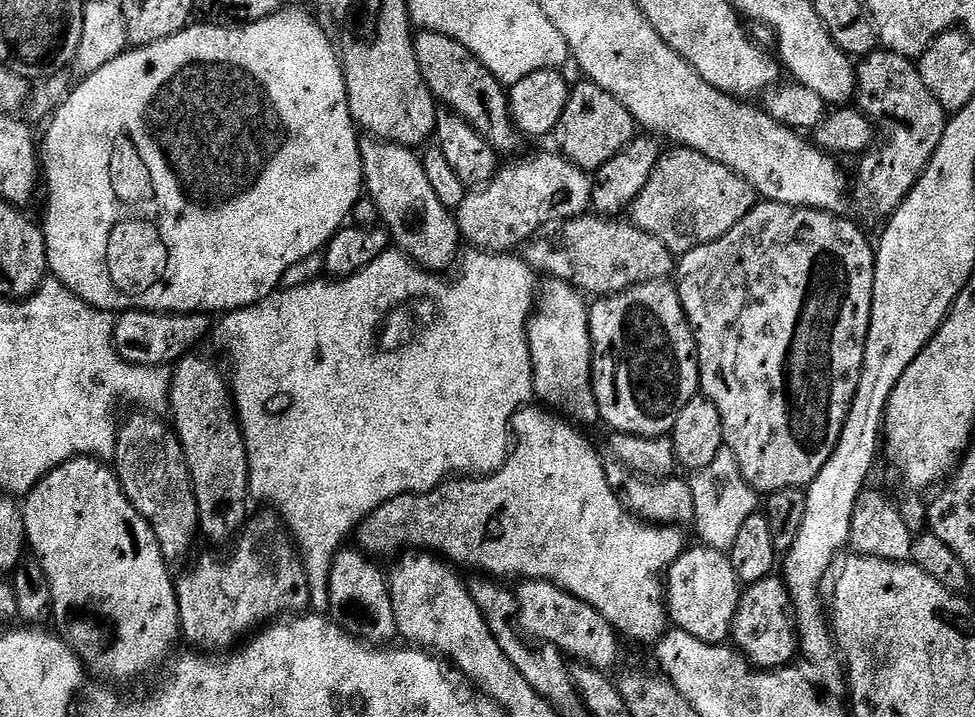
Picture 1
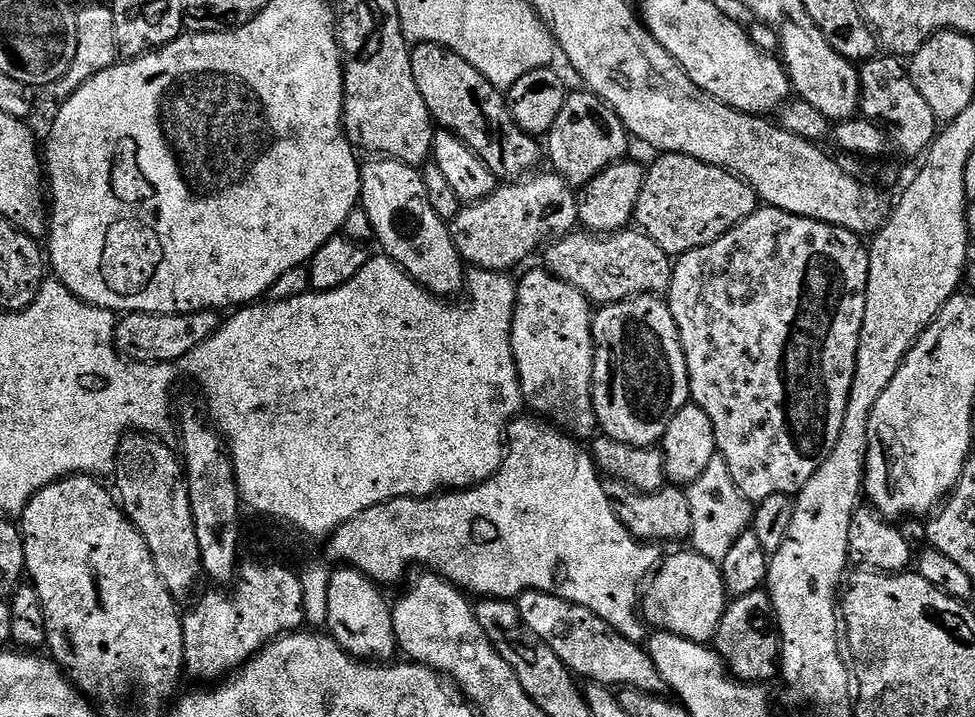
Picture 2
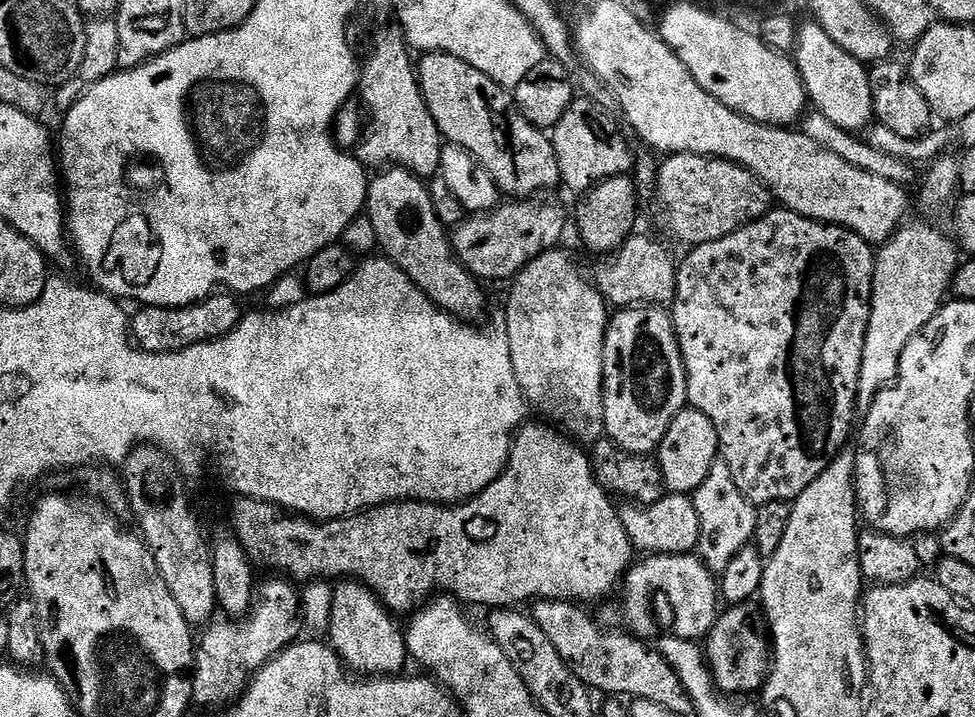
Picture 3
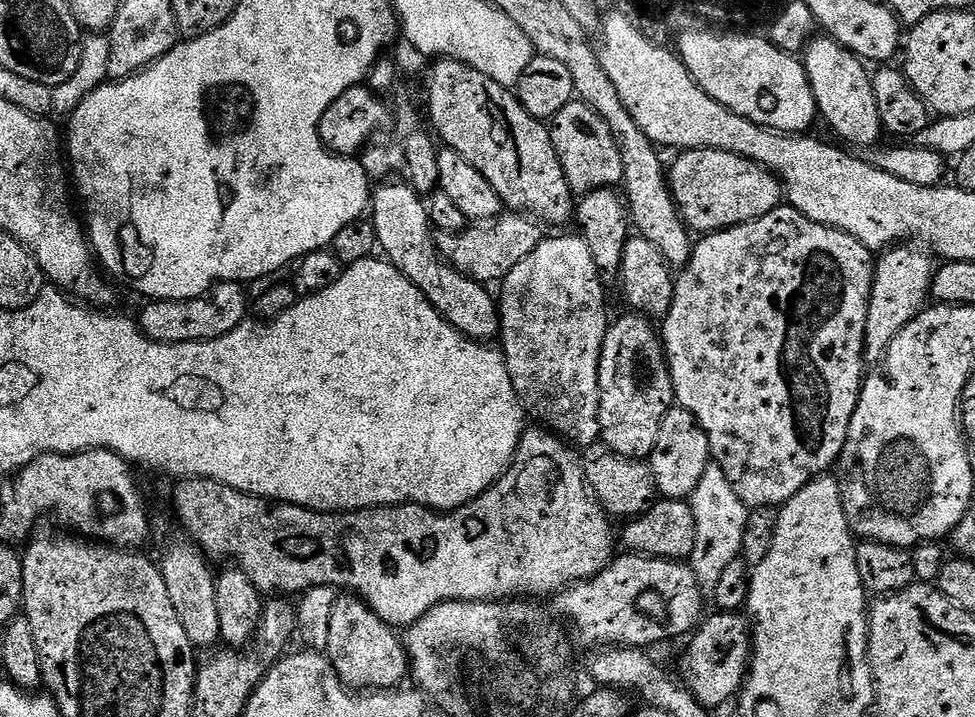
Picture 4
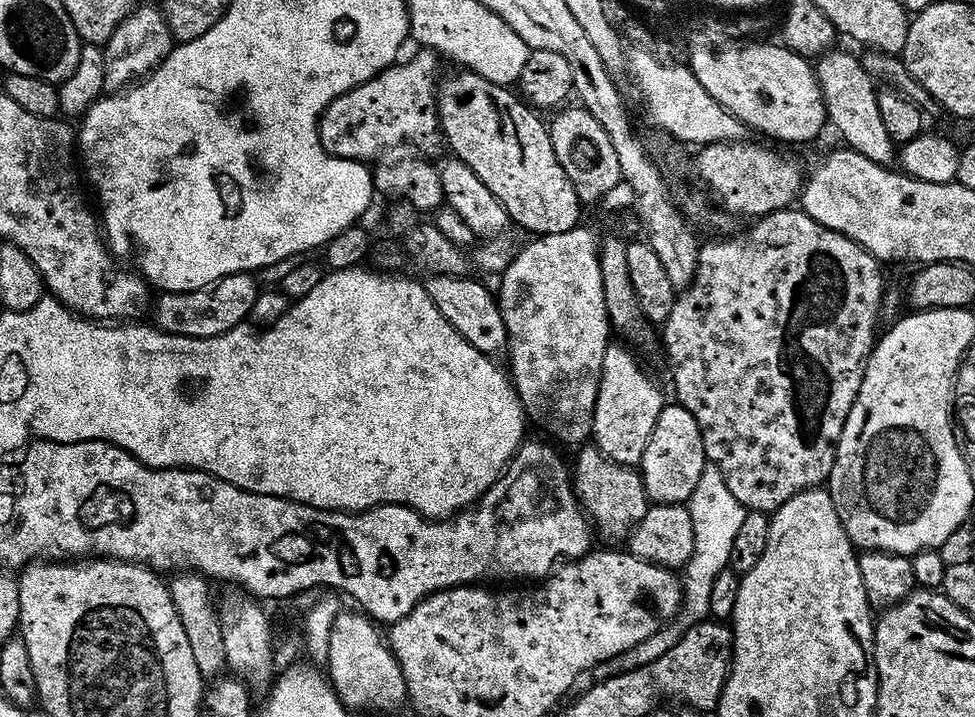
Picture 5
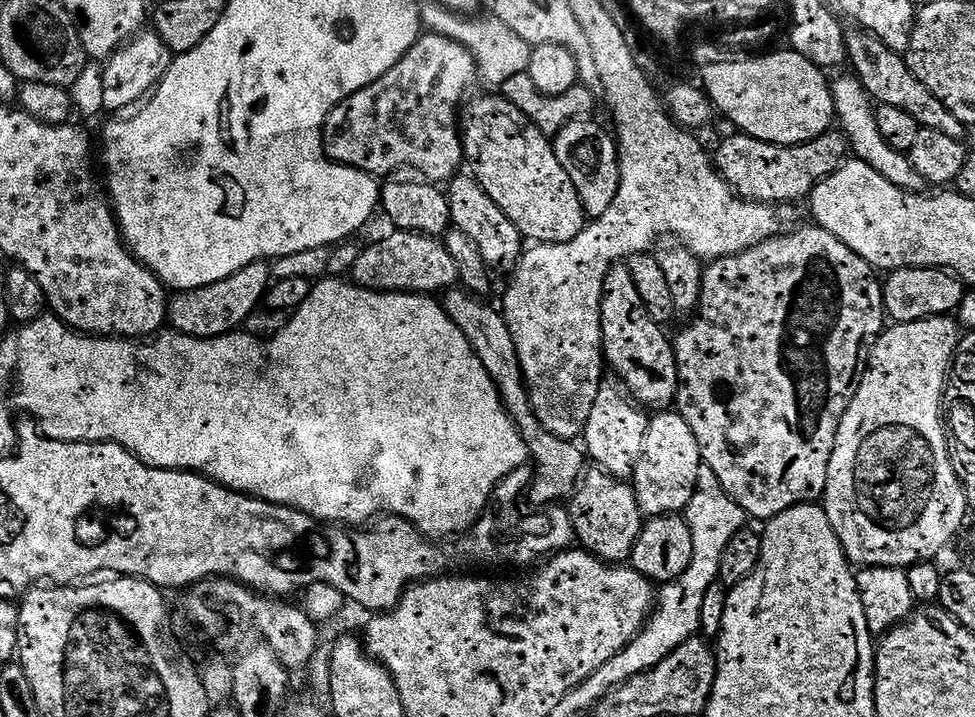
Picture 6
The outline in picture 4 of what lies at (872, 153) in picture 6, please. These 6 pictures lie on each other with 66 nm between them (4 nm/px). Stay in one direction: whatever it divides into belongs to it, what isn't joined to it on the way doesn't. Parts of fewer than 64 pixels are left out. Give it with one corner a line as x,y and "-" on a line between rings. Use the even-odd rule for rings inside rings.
813,39
802,56
802,63
816,99
817,113
845,140
845,145
853,144
848,145
853,149
871,149
881,143
882,125
878,106
874,102
869,69
864,69
867,68
865,61
836,40
823,39

